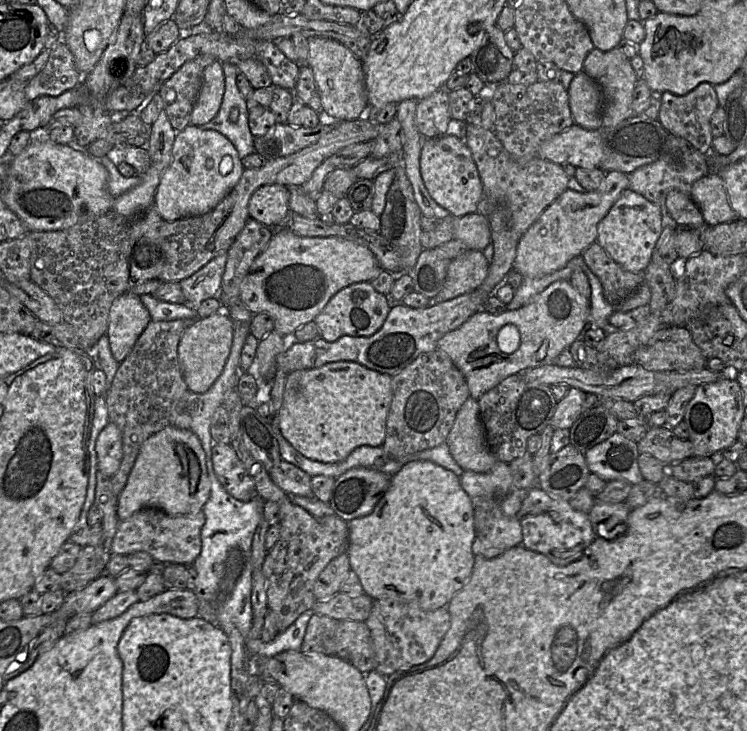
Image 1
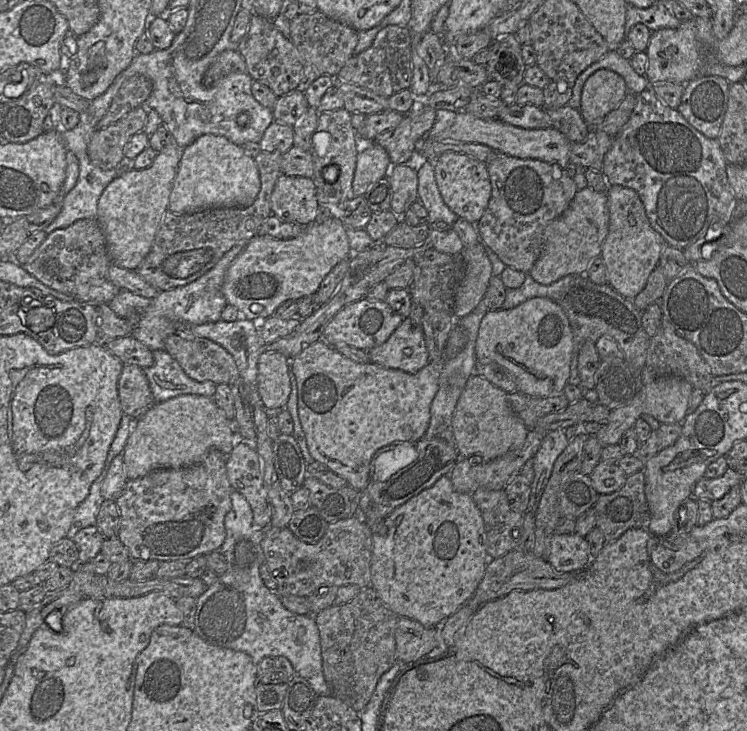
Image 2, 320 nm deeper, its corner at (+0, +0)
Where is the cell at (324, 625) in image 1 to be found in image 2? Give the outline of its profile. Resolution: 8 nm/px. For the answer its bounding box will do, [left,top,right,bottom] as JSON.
[315,587,399,712]

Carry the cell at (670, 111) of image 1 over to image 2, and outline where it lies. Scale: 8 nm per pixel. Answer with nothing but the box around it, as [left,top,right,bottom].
[678,76,730,139]

